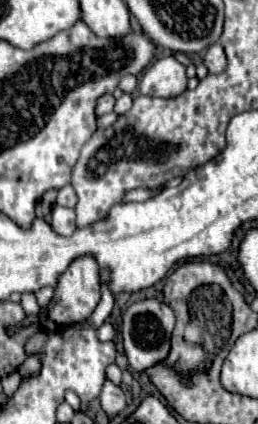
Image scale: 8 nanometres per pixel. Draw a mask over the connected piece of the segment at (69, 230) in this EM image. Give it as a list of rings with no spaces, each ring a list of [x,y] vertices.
[[[54,207],[52,209],[52,221],[50,221],[50,225],[52,225],[52,229],[58,233],[58,235],[62,235],[62,237],[68,237],[68,235],[72,235],[74,231],[76,231],[76,213],[74,213],[74,209],[68,209],[68,207]]]

